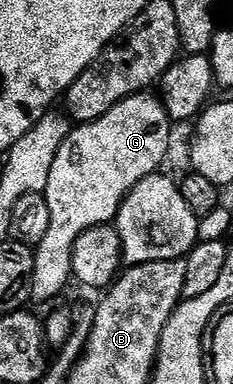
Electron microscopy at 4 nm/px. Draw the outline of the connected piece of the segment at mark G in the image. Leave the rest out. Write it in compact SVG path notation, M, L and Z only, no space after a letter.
M153 92L132 94L115 104L115 108L99 116L99 120L82 122L70 129L67 140L63 140L55 156L55 164L51 164L51 176L47 180L44 192L47 208L51 208L51 225L47 228L47 236L43 236L43 240L35 246L35 268L31 287L34 303L49 302L68 288L73 278L71 252L75 248L75 240L79 240L79 236L83 236L87 228L112 223L129 190L135 188L139 180L143 180L149 174L158 173L164 167L161 165L169 154L169 129L169 114L160 97Z

